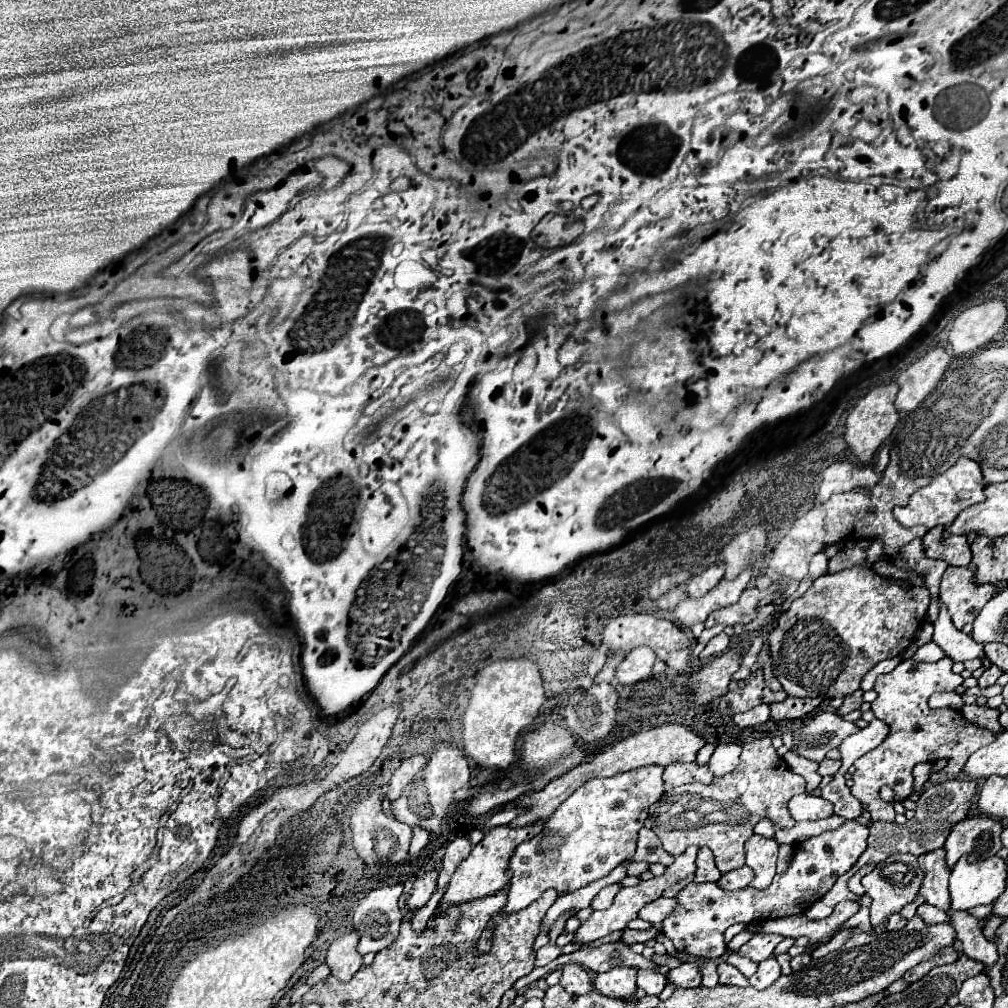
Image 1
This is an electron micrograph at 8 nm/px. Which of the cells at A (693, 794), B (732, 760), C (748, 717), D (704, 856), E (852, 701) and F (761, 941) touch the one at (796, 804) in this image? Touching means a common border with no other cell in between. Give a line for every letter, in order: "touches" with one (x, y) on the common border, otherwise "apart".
A: touches (788, 808)
B: apart
C: apart
D: apart
E: apart
F: apart

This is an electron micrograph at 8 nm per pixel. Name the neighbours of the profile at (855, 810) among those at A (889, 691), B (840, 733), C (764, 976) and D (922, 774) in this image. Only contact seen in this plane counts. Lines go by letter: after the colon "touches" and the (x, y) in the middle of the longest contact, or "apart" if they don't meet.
A: touches (859, 801)
B: apart
C: apart
D: apart

